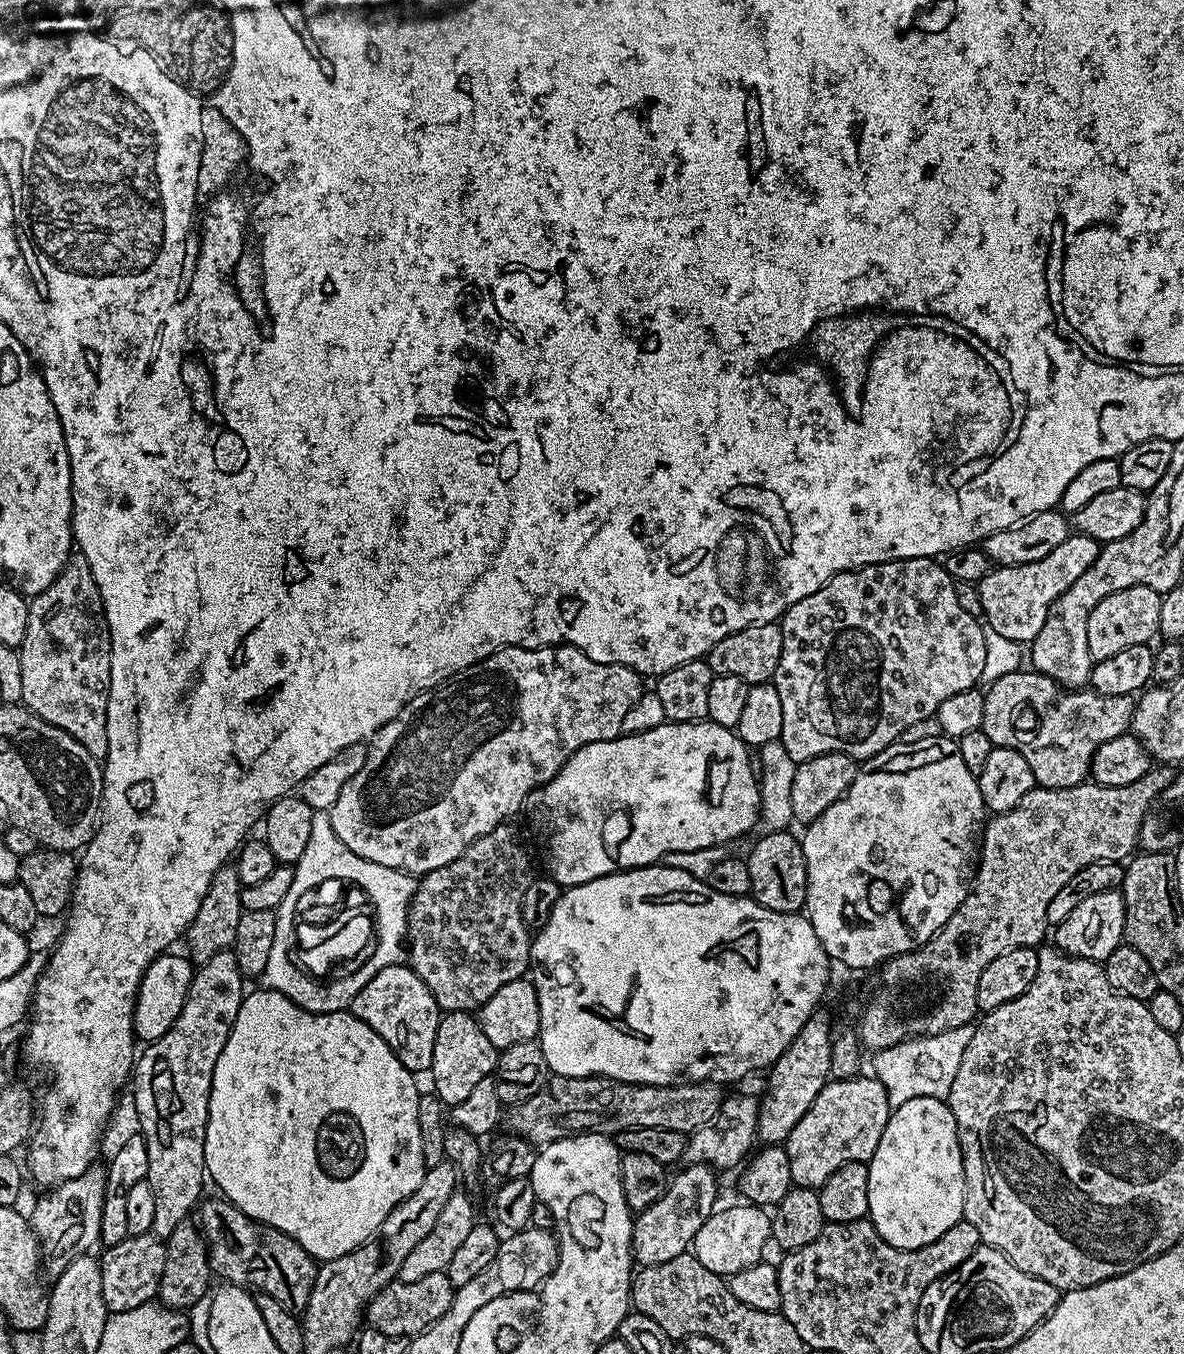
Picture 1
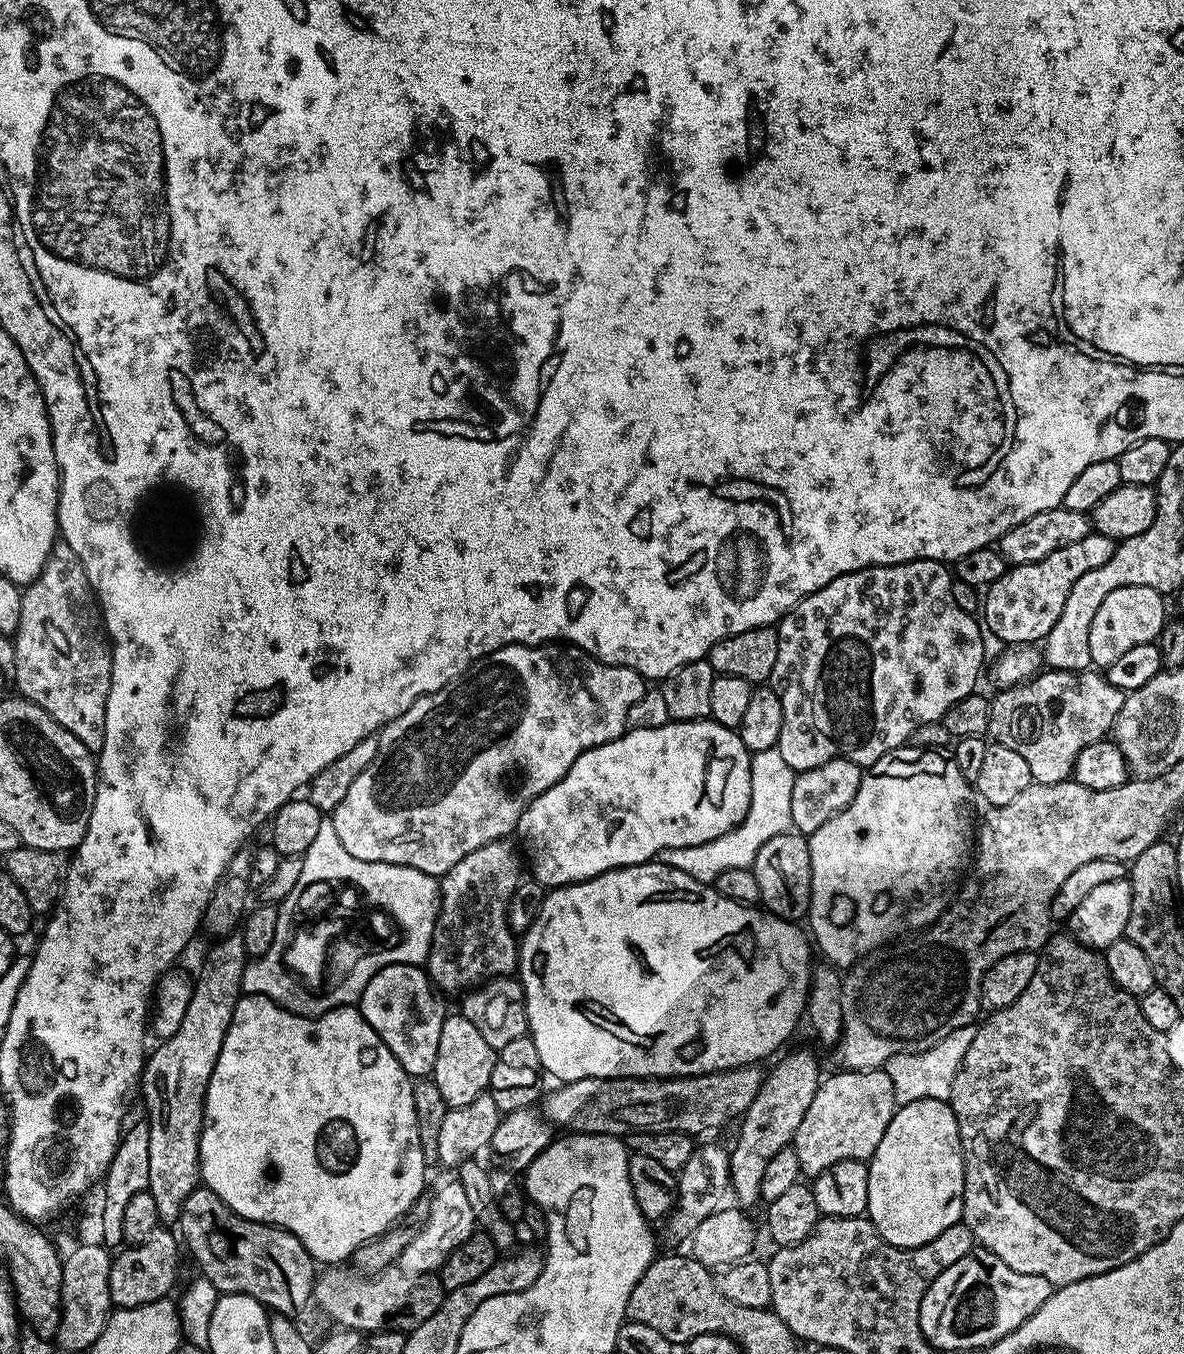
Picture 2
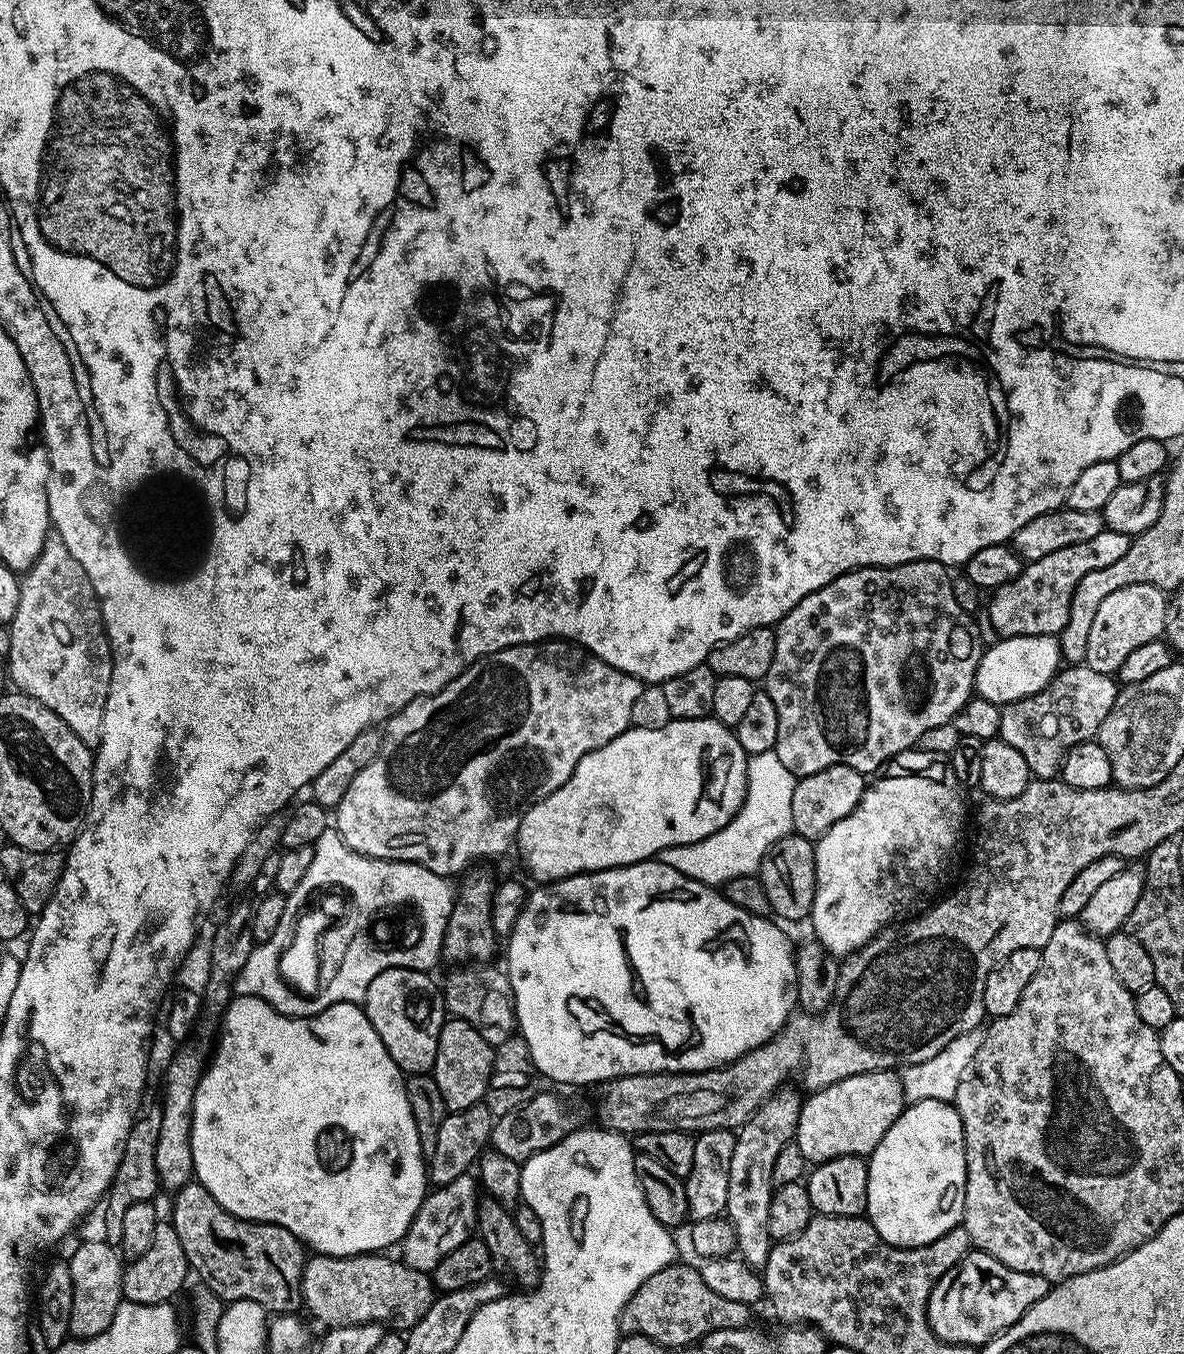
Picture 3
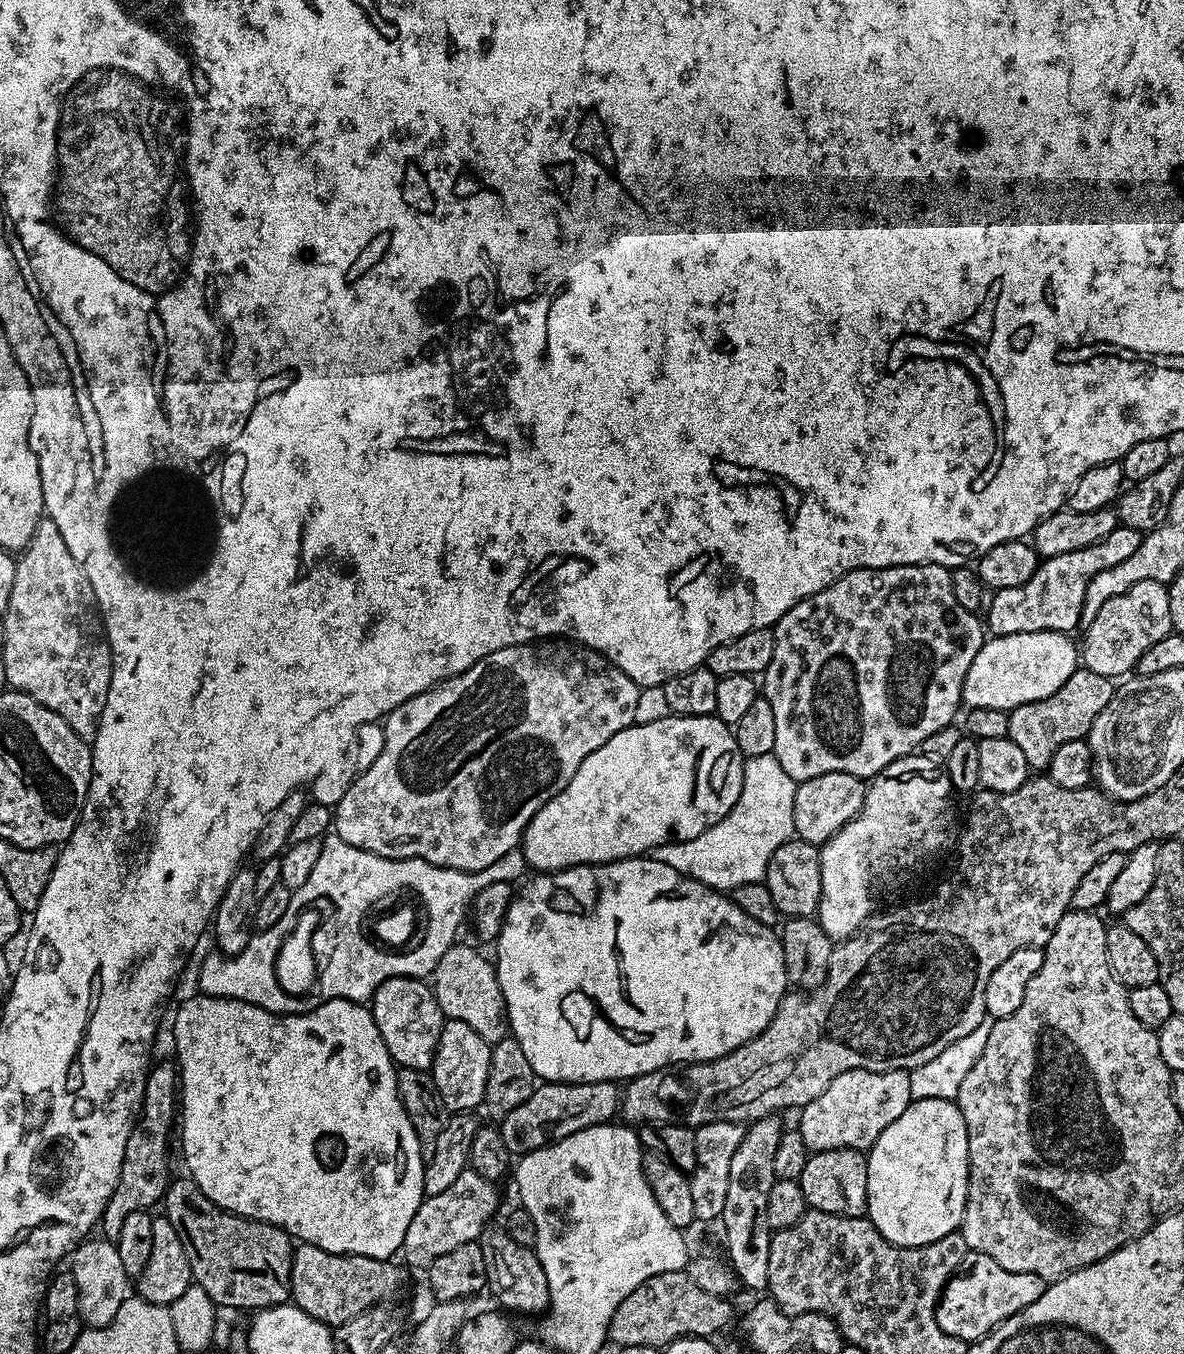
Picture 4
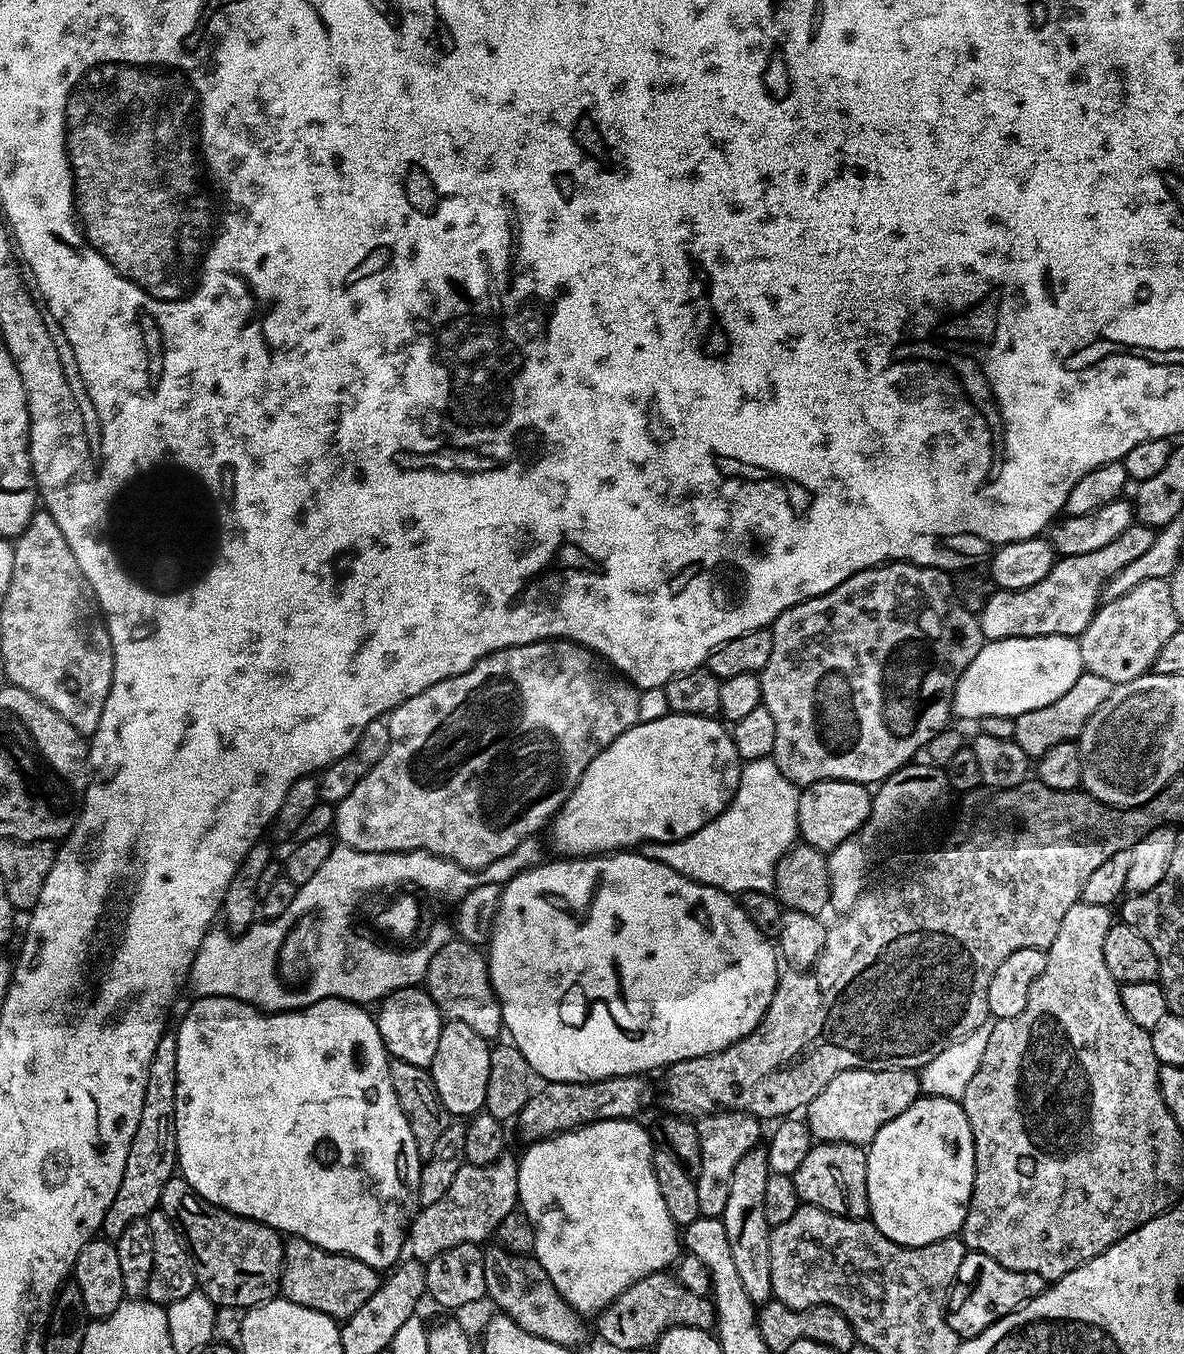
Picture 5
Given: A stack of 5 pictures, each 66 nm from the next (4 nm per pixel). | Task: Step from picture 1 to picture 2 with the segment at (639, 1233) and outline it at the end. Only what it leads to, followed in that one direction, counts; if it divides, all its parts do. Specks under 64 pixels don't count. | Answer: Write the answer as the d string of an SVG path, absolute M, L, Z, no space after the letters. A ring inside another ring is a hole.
M704 1144L701 1148L700 1145L693 1147L690 1154L690 1162L686 1162L686 1166L678 1173L676 1181L676 1205L672 1207L672 1211L666 1217L670 1239L687 1241L696 1233L698 1226L702 1226L702 1222L706 1222L706 1218L710 1218L710 1214L720 1211L725 1203L724 1192L726 1196L726 1189L730 1184L729 1155L729 1149L727 1147L723 1148L720 1144Z

